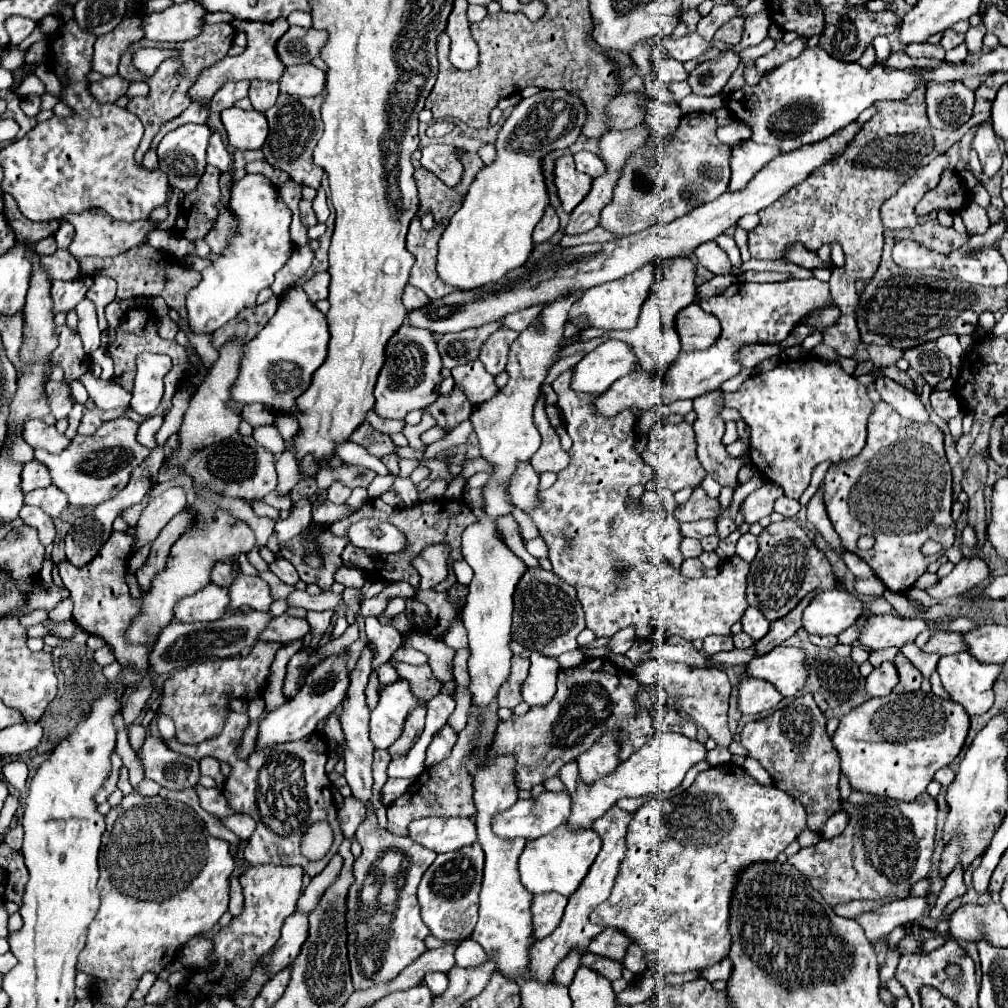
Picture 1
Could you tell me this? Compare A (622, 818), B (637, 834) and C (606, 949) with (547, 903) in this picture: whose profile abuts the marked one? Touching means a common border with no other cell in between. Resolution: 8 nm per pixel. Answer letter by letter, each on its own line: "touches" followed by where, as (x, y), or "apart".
A: touches (558, 924)
B: apart
C: apart

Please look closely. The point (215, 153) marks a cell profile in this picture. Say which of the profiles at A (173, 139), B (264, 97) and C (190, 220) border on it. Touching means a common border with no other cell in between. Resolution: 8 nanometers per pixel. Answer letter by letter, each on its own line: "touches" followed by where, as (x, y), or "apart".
A: touches (207, 147)
B: apart
C: touches (215, 167)

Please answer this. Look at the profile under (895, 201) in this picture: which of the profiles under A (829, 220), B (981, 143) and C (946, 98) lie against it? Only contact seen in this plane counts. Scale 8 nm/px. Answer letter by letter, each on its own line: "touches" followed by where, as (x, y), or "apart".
A: touches (900, 187)
B: apart
C: apart

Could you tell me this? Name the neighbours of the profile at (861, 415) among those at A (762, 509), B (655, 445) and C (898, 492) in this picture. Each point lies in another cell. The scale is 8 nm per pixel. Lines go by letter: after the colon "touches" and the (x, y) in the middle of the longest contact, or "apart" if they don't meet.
A: touches (778, 485)
B: apart
C: touches (865, 440)

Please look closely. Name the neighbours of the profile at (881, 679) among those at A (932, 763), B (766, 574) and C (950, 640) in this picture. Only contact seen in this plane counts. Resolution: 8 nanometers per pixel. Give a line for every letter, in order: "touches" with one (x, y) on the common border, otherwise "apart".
A: touches (881, 696)
B: apart
C: apart

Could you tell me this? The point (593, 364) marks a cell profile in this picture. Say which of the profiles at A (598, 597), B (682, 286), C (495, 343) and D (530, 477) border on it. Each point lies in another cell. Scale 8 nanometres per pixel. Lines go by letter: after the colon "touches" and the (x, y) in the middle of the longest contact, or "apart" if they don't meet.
A: touches (578, 391)
B: touches (622, 341)
C: apart
D: apart

